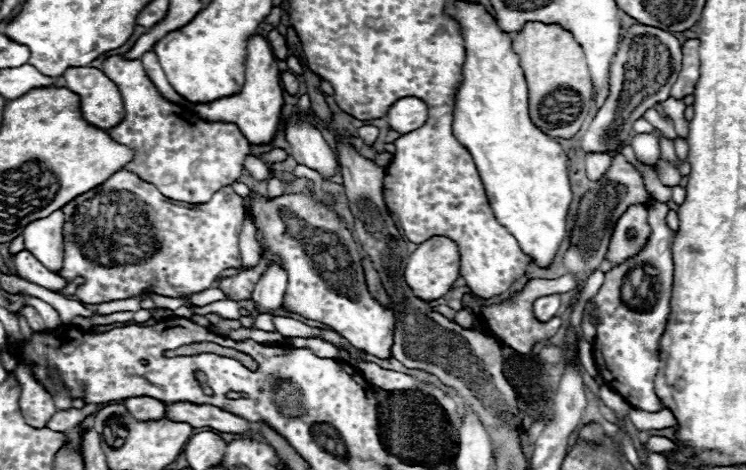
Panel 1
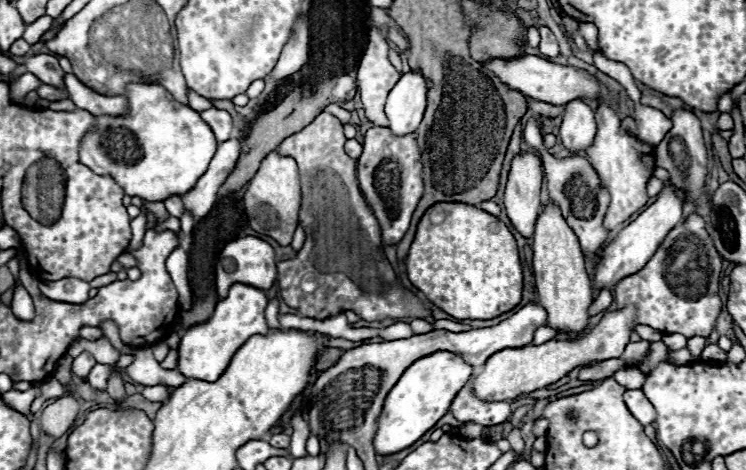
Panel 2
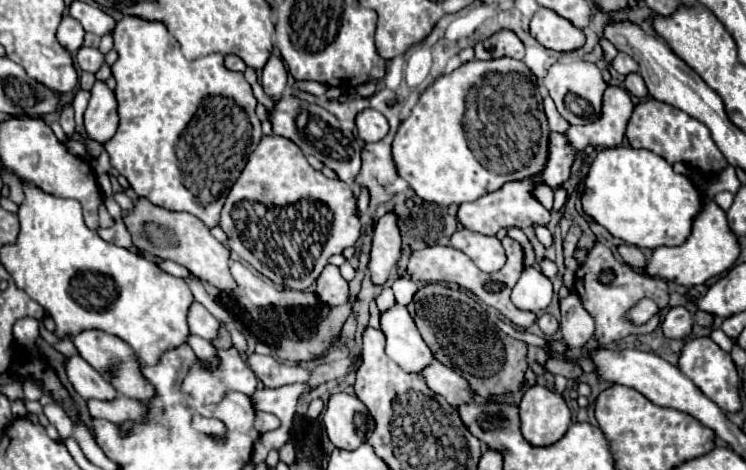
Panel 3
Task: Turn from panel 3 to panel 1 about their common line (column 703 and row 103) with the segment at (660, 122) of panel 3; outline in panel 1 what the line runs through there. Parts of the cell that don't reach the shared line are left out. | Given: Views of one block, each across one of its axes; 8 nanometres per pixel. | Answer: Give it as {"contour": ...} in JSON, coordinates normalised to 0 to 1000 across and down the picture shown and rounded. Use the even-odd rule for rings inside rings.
{"contour":[[[147,119],[139,128],[137,153],[158,183],[166,213],[164,260],[142,277],[155,302],[177,315],[180,323],[166,362],[209,391],[220,417],[252,434],[276,434],[287,409],[298,396],[308,396],[324,374],[335,306],[316,264],[276,260],[257,234],[225,217],[209,191],[188,128]]]}

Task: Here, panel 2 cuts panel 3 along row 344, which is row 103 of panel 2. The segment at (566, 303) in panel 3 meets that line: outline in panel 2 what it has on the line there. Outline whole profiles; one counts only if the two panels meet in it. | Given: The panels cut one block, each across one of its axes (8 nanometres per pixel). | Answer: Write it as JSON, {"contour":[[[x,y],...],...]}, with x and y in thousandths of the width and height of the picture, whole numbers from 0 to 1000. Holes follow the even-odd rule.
{"contour":[[[780,213],[759,221],[756,260],[751,268],[751,298],[764,323],[783,323],[794,311],[799,289],[796,238]]]}

